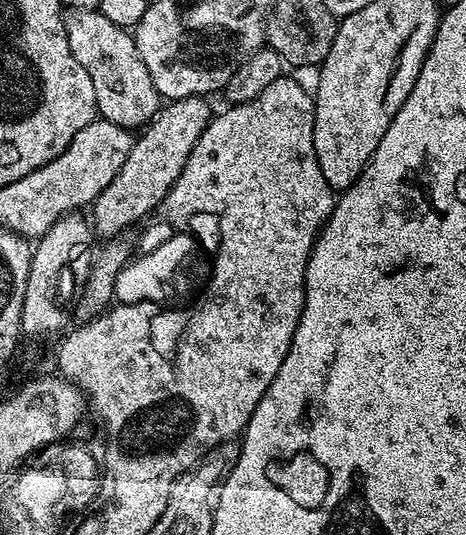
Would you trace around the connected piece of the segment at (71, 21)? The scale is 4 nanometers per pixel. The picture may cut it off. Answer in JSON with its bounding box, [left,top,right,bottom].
[64,8,162,130]

